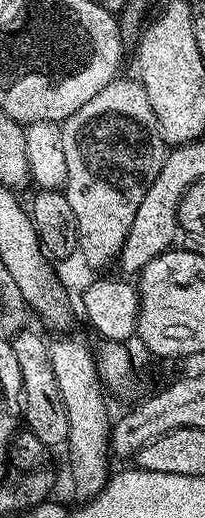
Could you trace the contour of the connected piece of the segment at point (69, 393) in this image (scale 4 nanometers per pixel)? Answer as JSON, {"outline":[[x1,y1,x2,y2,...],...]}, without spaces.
{"outline":[[57,336,57,339,49,342,49,355,51,369,55,372,55,384,59,384,59,396,63,396,63,408,67,408,67,451,73,490,81,500,88,500,96,497,111,477,111,417,109,406,105,403,107,390,97,371,94,351,89,351,77,338,65,337,69,336]]}

